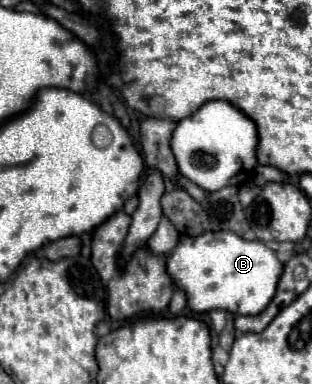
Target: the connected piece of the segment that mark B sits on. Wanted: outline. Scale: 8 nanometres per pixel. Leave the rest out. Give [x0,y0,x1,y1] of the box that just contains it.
[166,230,282,316]

